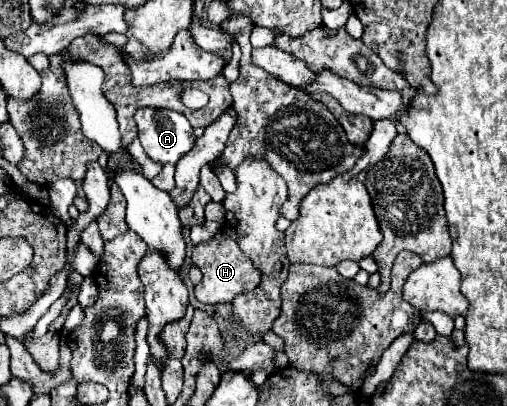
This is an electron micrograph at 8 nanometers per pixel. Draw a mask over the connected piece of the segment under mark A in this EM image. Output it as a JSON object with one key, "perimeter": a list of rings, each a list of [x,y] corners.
{"perimeter":[[[139,108],[135,112],[141,146],[157,162],[177,162],[195,144],[189,120],[173,110]]]}

